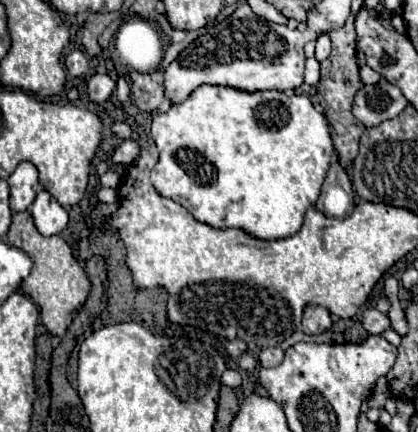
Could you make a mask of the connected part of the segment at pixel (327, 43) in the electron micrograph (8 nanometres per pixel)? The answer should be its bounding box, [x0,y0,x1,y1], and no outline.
[315,34,331,62]

